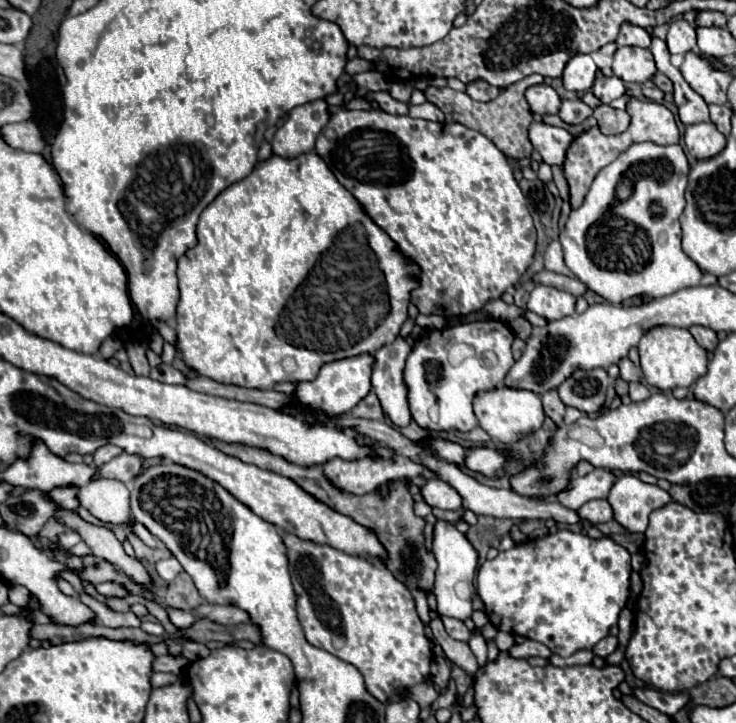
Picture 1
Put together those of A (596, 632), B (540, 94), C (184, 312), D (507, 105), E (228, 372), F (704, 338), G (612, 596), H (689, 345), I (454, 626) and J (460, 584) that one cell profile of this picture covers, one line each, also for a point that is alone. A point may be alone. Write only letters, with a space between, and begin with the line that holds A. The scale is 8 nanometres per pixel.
A G
B
C E
D
F
H
I
J

